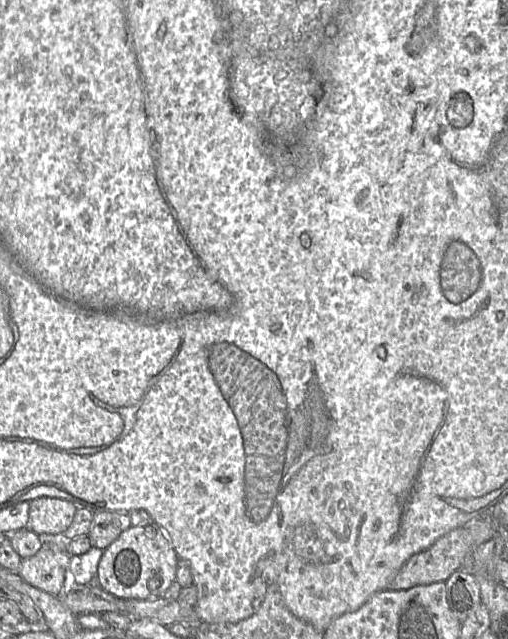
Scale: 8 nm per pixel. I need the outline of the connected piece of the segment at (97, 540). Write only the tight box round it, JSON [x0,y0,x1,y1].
[87,511,131,550]

